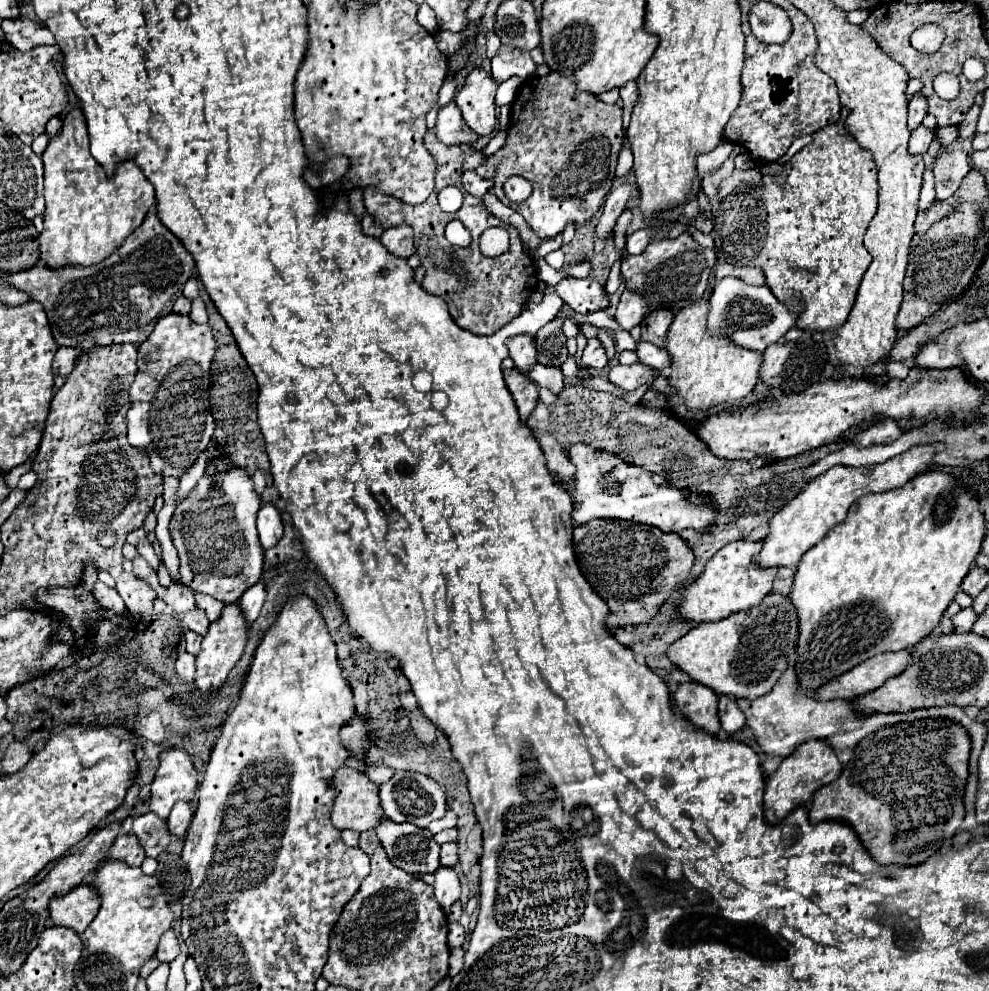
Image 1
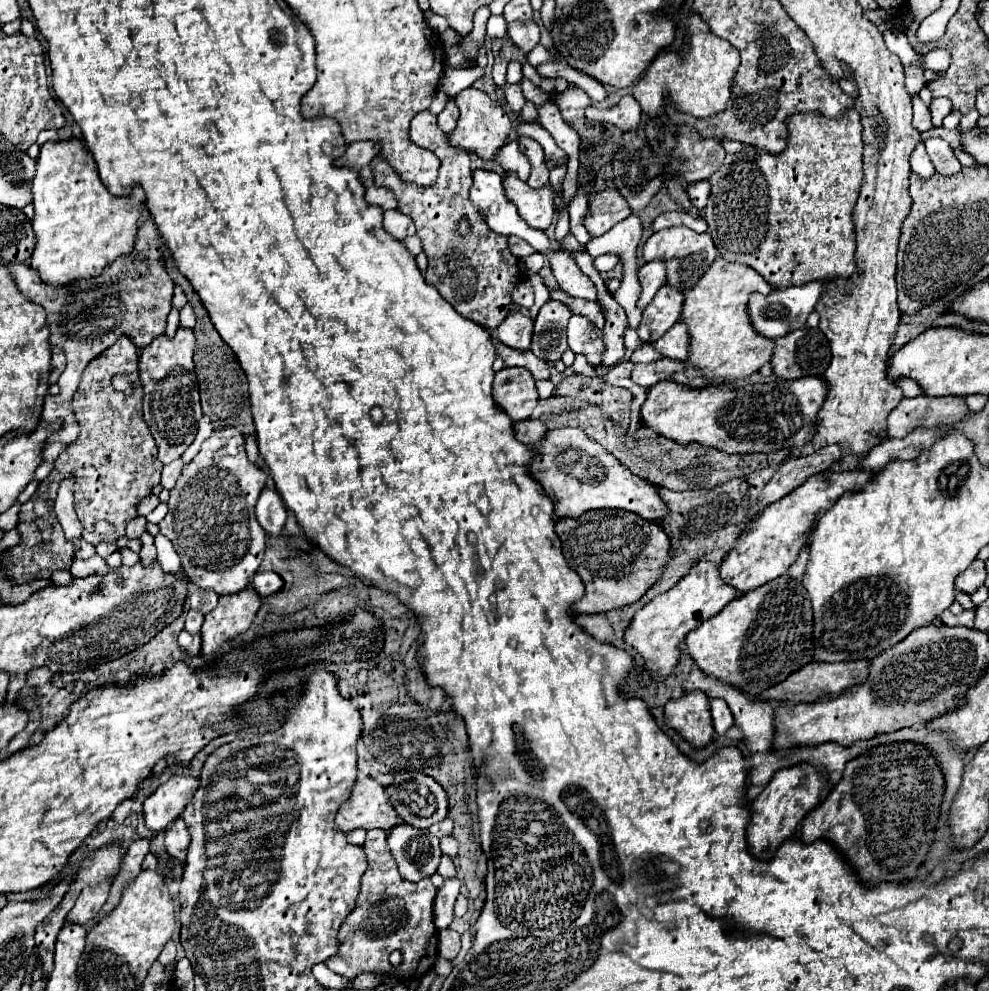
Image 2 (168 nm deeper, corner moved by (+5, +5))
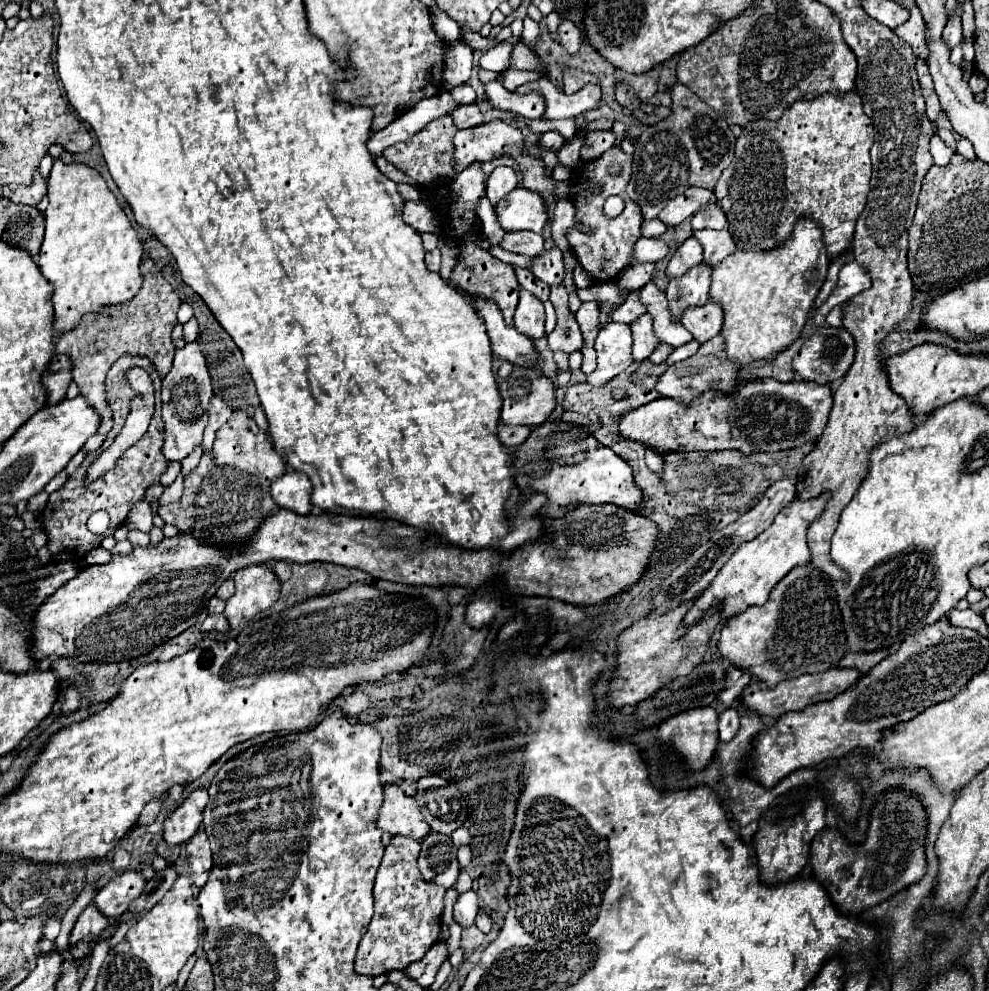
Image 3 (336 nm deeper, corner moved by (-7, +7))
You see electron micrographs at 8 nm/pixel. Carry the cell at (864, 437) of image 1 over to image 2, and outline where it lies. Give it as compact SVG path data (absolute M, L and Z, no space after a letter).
M915 397L901 403L887 417L887 435L905 437L913 427L933 427L937 423L953 423L961 415L971 413L961 397Z

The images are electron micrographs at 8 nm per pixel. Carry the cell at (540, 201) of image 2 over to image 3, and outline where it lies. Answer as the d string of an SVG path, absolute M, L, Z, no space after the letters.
M523 187L513 189L507 197L493 205L499 225L505 233L515 231L533 231L541 233L547 223L547 207L537 197L537 193L527 191Z

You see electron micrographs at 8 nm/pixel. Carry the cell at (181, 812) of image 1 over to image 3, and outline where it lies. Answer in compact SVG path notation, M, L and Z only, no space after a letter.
M199 831L193 839L187 843L187 859L189 859L189 875L193 877L193 883L201 889L209 873L213 869L213 853L209 847L209 839L203 831Z

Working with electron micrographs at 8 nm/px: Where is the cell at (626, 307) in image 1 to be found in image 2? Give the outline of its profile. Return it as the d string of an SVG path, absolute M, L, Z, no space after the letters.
M661 261L647 263L639 269L637 277L639 277L639 283L641 283L641 293L639 293L639 299L637 299L637 307L645 309L651 303L657 289L665 283L665 267L661 265Z

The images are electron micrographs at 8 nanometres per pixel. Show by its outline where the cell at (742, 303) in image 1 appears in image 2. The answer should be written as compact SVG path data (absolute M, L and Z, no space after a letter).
M811 281L811 283L805 283L805 285L799 285L799 287L787 287L787 289L775 289L771 291L769 295L761 295L761 293L751 293L749 297L749 303L747 303L747 311L749 311L749 321L751 321L751 327L775 341L783 335L787 335L789 331L795 331L795 329L801 329L809 317L809 313L815 309L815 303L821 295L821 287L823 283L821 281Z

